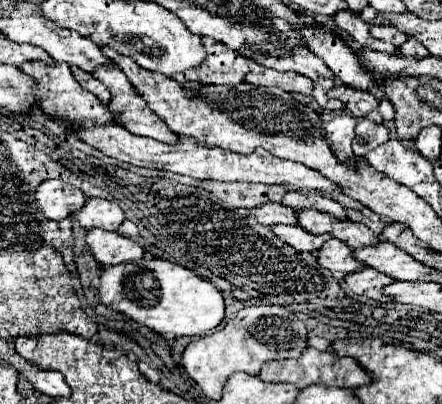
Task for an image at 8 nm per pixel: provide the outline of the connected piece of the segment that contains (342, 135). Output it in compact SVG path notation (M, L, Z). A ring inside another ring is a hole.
M325 111L321 113L321 131L325 131L325 139L329 139L329 149L333 155L341 159L341 163L355 165L359 157L351 151L351 141L355 137L355 119L347 113L333 113Z

